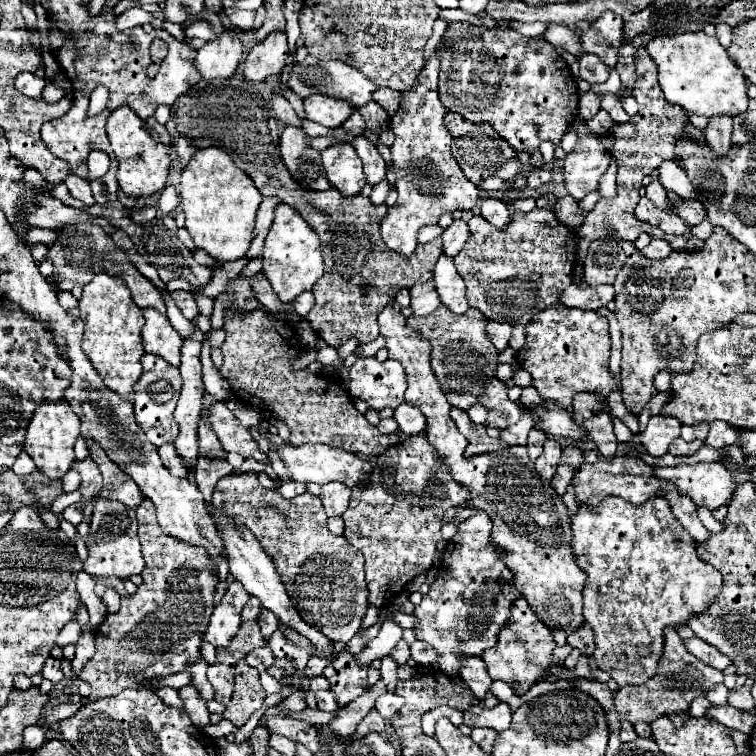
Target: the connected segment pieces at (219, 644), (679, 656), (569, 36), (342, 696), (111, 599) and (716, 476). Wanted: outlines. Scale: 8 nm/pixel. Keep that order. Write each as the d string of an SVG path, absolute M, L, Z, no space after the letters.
M232 582L222 598L222 602L214 608L210 624L204 632L204 640L214 644L216 648L224 648L230 644L234 634L240 628L240 610L248 600L248 592L244 590L242 584Z
M666 628L666 644L662 660L658 662L658 672L640 686L626 686L614 692L614 704L620 720L636 722L654 722L662 714L684 714L690 710L690 704L698 696L706 696L716 684L724 682L724 674L712 666L706 666L684 648L680 636L674 628Z
M548 24L546 32L542 34L542 40L550 42L552 46L562 46L566 52L574 54L574 56L580 56L582 50L580 50L580 40L578 40L578 34L572 30L572 28L566 28L566 26L560 26L560 24Z
M342 650L322 674L330 683L338 706L346 706L366 690L366 666L356 662L356 654Z
M106 588L102 600L104 600L108 612L118 612L118 608L120 608L120 594L118 594L118 590L114 590L114 588Z
M724 462L680 464L674 468L654 468L654 476L672 480L682 494L688 494L696 506L716 510L732 500L738 484L732 480L732 470Z

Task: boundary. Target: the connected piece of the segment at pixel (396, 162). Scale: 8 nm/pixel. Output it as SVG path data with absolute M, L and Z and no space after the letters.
M440 42L434 50L434 56L426 62L418 76L418 84L402 92L400 108L390 118L390 128L396 134L392 150L392 170L396 174L396 190L398 200L388 214L380 222L382 240L386 246L402 256L412 256L418 248L418 232L428 224L438 224L440 216L446 212L462 212L472 210L480 202L478 188L466 180L462 168L454 160L450 152L450 130L446 128L444 116L446 108L442 108L438 96L438 72L440 72L440 52L444 44Z

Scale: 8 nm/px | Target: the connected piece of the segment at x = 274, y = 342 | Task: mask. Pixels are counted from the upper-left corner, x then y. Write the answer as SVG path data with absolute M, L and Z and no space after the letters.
M262 308L224 312L226 340L220 346L224 364L220 374L230 382L232 392L240 402L260 408L264 414L282 418L290 428L290 444L300 446L306 442L320 442L338 446L346 452L378 456L388 446L398 444L398 434L382 434L368 418L356 410L344 384L330 382L326 376L310 370L294 370L292 362L306 350L298 342L296 330L290 322L270 316Z

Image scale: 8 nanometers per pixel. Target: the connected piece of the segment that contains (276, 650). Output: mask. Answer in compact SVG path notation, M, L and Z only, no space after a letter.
M280 629L271 636L268 640L268 645L272 649L273 654L276 658L286 658L293 655L293 645L291 642L284 637Z

